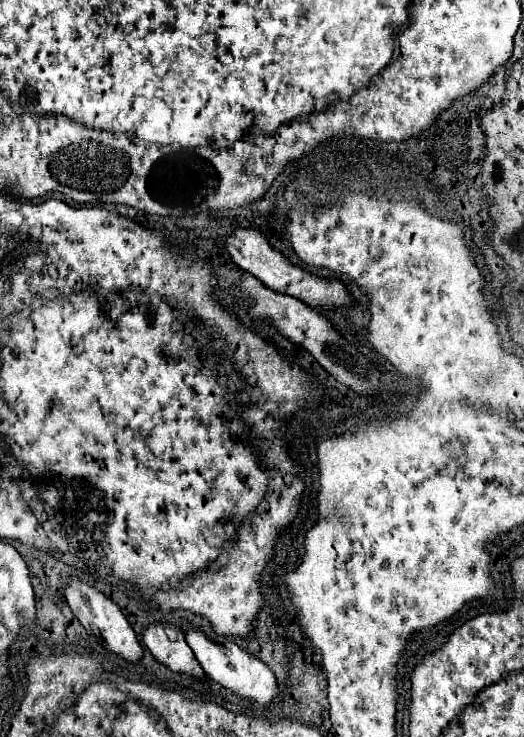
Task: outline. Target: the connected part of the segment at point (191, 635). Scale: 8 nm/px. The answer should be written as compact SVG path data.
M188 626L184 630L184 636L186 636L186 642L192 648L196 660L200 662L202 670L214 682L218 682L220 686L232 690L238 696L256 700L260 704L268 704L274 698L278 684L276 684L276 678L274 678L272 670L262 660L258 660L252 654L248 654L242 646L238 646L236 642L214 642L204 632L200 632L200 630L192 628L192 626Z

